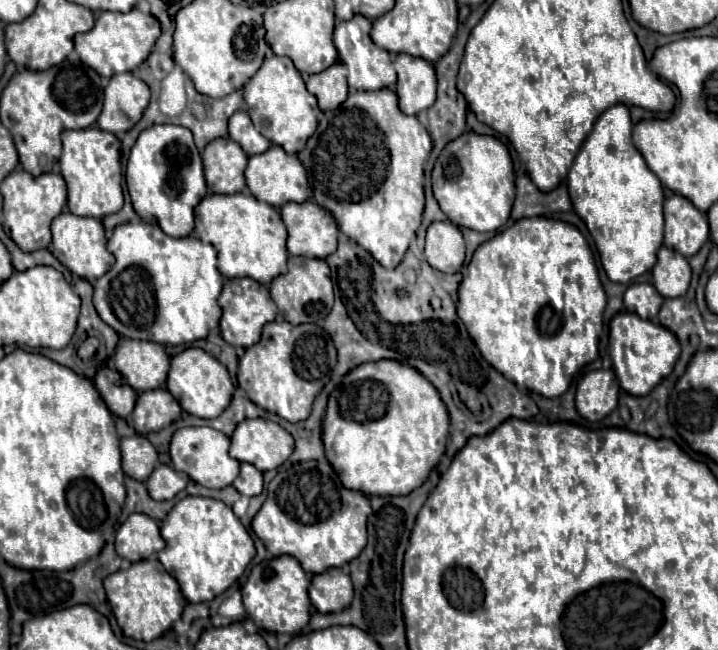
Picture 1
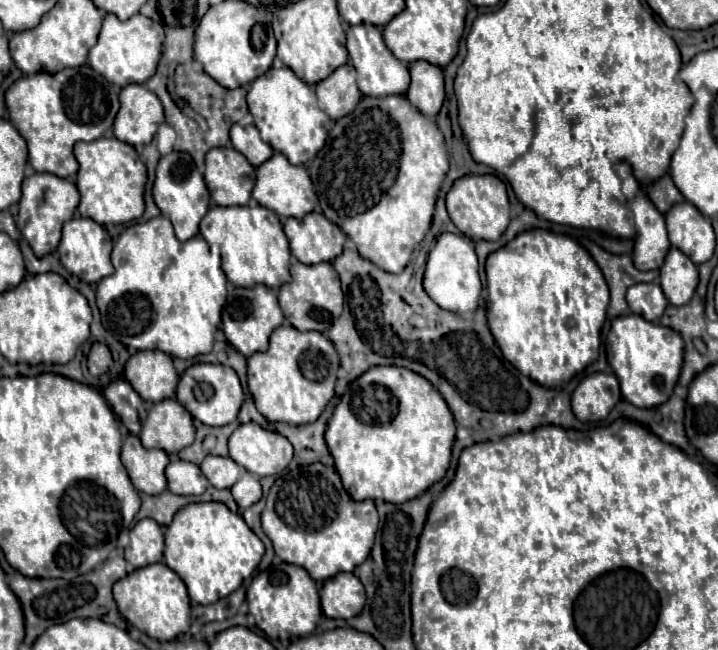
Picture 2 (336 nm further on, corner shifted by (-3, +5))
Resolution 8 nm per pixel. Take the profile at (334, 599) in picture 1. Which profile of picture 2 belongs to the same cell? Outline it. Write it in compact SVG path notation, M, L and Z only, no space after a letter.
M336 574L324 582L320 590L322 612L328 618L354 618L362 612L366 602L366 592L362 582L354 574Z

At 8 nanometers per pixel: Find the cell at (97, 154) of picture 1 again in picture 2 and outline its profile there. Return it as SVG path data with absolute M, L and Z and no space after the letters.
M98 138L94 142L78 142L74 146L74 154L80 164L76 176L80 216L98 224L126 224L144 214L144 186L148 172L132 146L116 138Z

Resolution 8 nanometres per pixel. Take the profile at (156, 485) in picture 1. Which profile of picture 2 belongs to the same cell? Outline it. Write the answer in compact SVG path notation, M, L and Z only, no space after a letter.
M174 458L168 464L168 490L172 494L182 494L182 496L200 496L206 492L210 482L204 478L202 470L192 464L184 462L180 458Z

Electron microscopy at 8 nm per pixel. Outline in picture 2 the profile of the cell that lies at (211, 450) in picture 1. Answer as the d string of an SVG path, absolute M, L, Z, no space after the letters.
M208 456L200 464L200 470L214 488L232 488L242 474L242 468L230 458Z

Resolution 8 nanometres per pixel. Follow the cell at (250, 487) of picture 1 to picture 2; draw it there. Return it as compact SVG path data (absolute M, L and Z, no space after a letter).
M242 472L236 486L232 486L232 496L236 504L240 506L240 510L246 510L262 498L262 486L254 474Z

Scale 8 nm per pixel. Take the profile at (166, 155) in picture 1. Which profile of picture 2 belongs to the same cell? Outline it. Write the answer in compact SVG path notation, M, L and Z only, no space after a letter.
M170 152L168 156L160 158L158 168L156 168L156 180L154 180L152 194L154 194L154 202L160 208L162 216L170 218L178 240L184 242L184 240L190 240L198 234L198 224L210 206L210 194L204 184L204 178L196 170L196 164L190 154Z

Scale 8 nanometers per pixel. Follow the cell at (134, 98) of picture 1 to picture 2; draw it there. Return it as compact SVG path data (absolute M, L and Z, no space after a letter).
M130 84L120 92L120 114L114 122L114 136L130 146L150 144L164 122L160 98L144 84Z

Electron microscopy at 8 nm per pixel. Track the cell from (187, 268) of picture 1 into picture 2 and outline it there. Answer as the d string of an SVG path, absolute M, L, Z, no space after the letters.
M156 216L142 224L128 226L112 250L114 274L102 278L96 288L96 300L104 328L122 342L128 350L162 350L176 358L194 358L208 354L214 346L214 332L220 326L222 306L226 302L226 276L220 258L210 252L202 236L180 242L174 236L172 222L166 216Z

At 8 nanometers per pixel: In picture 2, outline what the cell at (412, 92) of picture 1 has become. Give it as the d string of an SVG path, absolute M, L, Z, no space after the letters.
M412 62L410 64L412 84L406 92L410 104L418 108L424 116L434 118L444 102L444 74L442 68L432 66L430 62Z

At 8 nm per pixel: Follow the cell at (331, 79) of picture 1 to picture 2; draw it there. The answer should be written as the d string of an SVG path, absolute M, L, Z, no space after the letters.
M348 62L334 70L328 78L316 84L316 96L318 106L332 118L338 120L342 116L348 116L356 102L360 100L360 90L356 86L356 70Z

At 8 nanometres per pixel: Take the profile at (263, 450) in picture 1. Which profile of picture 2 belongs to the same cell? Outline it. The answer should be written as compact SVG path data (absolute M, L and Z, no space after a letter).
M254 422L240 424L228 438L230 458L256 476L276 476L292 460L292 444Z

